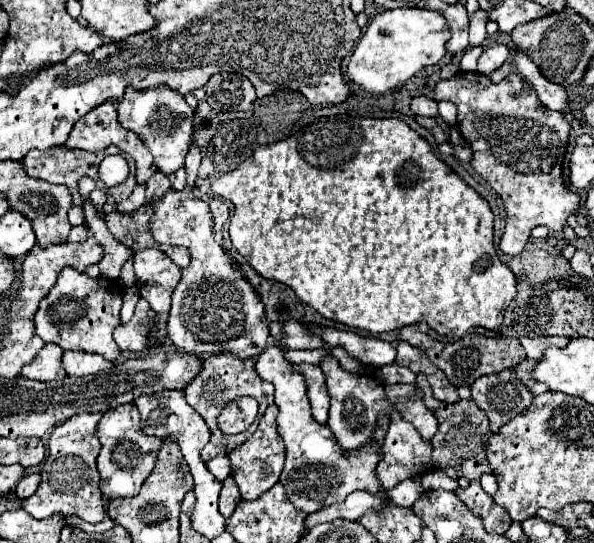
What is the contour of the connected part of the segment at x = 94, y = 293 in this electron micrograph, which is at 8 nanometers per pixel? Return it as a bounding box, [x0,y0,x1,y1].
[34,268,122,360]

